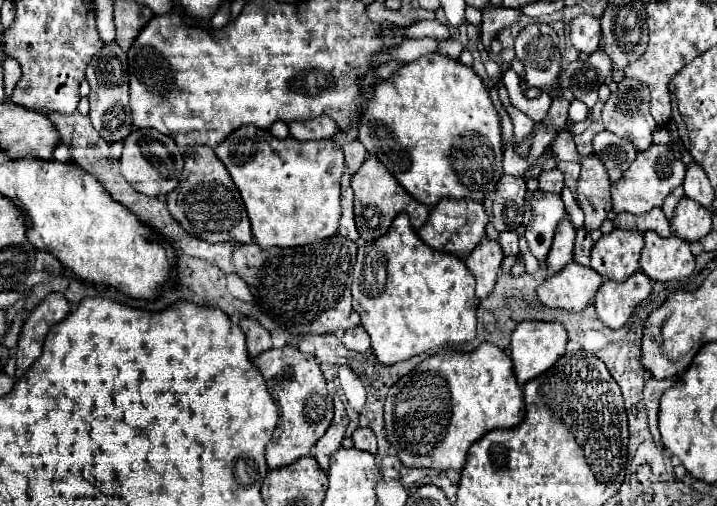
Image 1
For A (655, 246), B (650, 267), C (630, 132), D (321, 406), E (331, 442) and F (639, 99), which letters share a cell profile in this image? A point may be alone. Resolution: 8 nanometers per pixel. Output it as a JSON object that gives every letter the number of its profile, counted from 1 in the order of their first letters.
{"A":1,"B":1,"C":2,"D":3,"E":4,"F":2}

